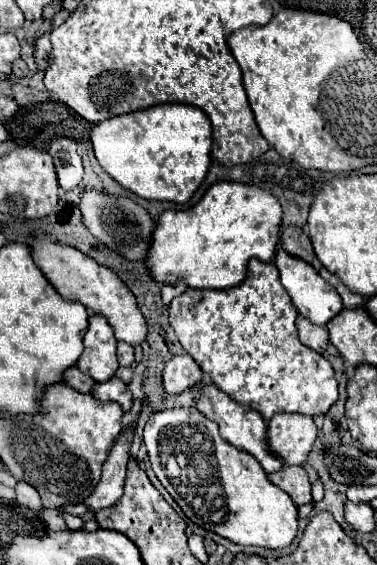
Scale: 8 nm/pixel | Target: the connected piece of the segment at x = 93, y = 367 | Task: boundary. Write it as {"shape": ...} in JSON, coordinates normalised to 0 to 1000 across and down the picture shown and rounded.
{"shape":[[[249,556],[239,563],[239,581],[223,595],[223,623],[202,648],[255,676],[292,673],[313,655],[308,598],[276,559]]]}

